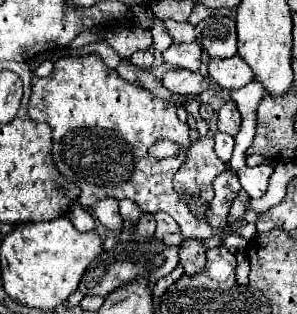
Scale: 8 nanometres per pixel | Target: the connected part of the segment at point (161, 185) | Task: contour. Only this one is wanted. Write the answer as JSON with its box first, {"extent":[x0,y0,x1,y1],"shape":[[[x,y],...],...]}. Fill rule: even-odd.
{"extent":[27,55,213,239],"shape":[[[81,55],[81,57],[63,57],[55,61],[53,73],[45,79],[35,79],[33,81],[33,93],[27,105],[27,113],[31,119],[45,121],[53,129],[53,161],[59,169],[59,173],[73,181],[79,189],[81,195],[77,203],[83,209],[89,209],[95,205],[99,199],[115,197],[115,199],[131,199],[139,205],[141,211],[149,213],[159,213],[165,211],[169,213],[179,229],[183,239],[209,239],[213,237],[213,227],[205,217],[195,217],[191,209],[181,201],[177,191],[173,189],[173,175],[185,161],[185,151],[191,145],[189,141],[189,125],[181,123],[175,115],[175,105],[161,101],[153,97],[147,89],[123,81],[115,69],[107,67],[99,55]],[[159,139],[169,139],[175,141],[183,147],[183,153],[179,153],[175,159],[161,159],[157,161],[147,153],[147,149],[159,141]]]}

